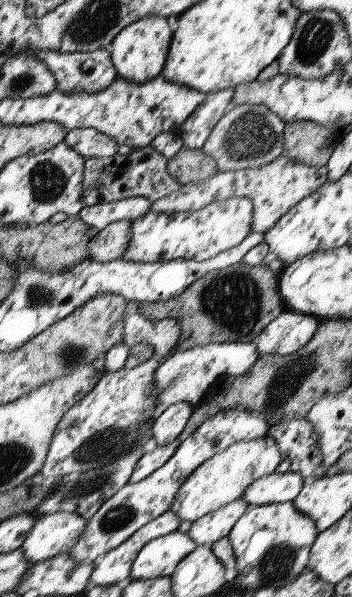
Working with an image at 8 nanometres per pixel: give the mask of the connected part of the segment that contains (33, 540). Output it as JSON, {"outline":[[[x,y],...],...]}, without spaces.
{"outline":[[[57,512],[37,517],[20,550],[29,564],[69,553],[85,529],[87,520],[76,513]]]}

